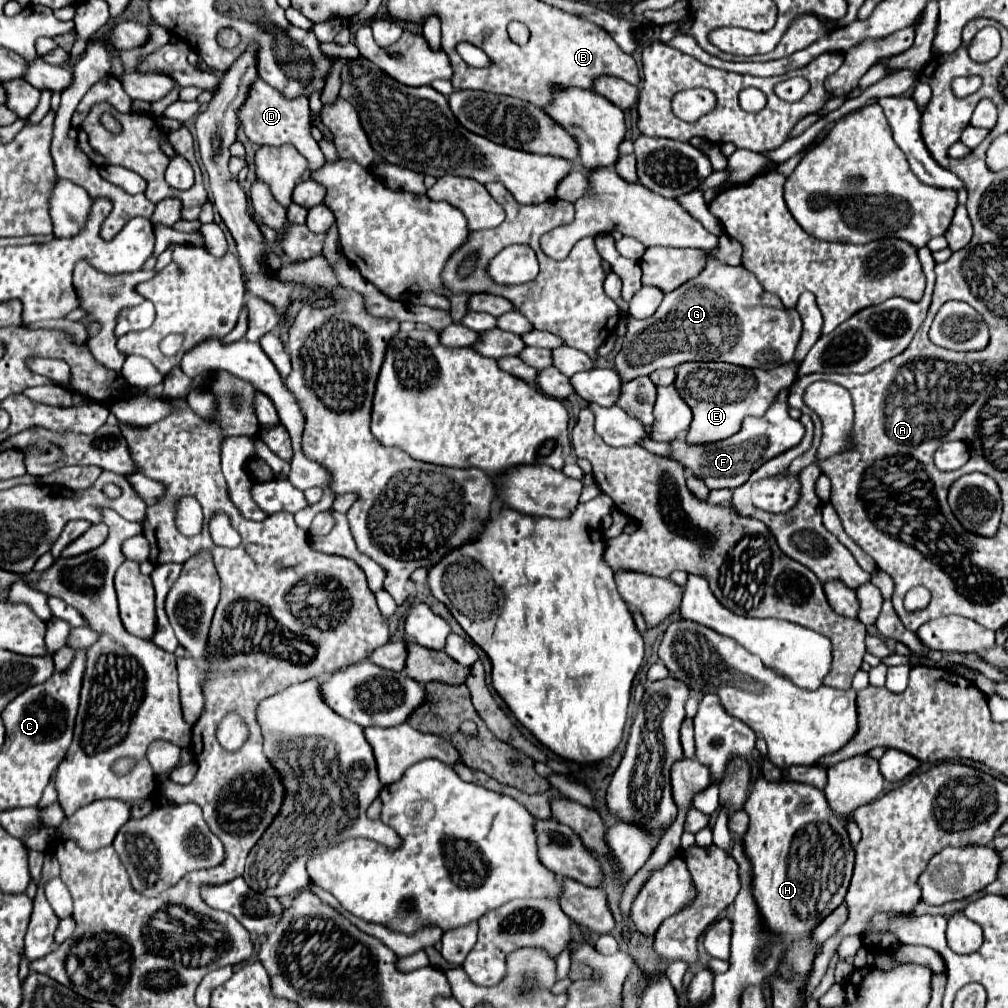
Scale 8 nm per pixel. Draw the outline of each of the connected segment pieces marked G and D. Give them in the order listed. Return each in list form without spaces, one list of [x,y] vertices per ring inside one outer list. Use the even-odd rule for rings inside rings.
[[[710,260],[698,278],[688,280],[674,292],[666,294],[654,316],[650,316],[648,320],[636,320],[632,316],[626,316],[628,332],[622,340],[620,352],[616,354],[616,372],[624,382],[628,382],[638,376],[646,376],[658,368],[674,368],[682,362],[696,362],[696,360],[720,360],[744,368],[762,368],[762,370],[770,370],[780,364],[792,362],[796,344],[802,334],[802,320],[796,310],[786,310],[786,308],[782,310],[782,308],[784,306],[780,298],[766,292],[760,286],[760,282],[754,278],[754,274],[748,274],[744,268],[730,268],[726,264]]]
[[[262,79],[254,82],[250,86],[250,98],[246,98],[245,103],[238,111],[240,126],[244,128],[244,134],[258,146],[264,144],[294,144],[310,162],[310,172],[318,172],[324,166],[324,154],[318,146],[318,142],[312,138],[310,128],[312,128],[312,118],[310,118],[310,108],[306,98],[296,98],[296,100],[286,100],[278,90],[268,86]]]

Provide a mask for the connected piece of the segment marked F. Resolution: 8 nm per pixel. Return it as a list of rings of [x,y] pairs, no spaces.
[[[782,390],[782,394],[778,394],[778,398],[772,402],[770,410],[762,418],[746,418],[742,422],[740,432],[722,442],[710,442],[706,446],[690,446],[680,438],[672,440],[668,458],[682,464],[692,476],[704,480],[704,484],[710,486],[710,490],[720,490],[720,488],[734,490],[742,486],[744,482],[748,482],[748,476],[754,470],[758,470],[764,462],[786,452],[788,448],[794,448],[802,440],[804,426],[798,420],[790,418],[786,398],[788,398],[788,390]]]

